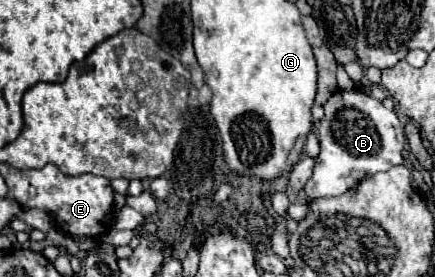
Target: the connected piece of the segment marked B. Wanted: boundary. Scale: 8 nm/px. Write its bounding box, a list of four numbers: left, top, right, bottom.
[303,90,403,198]

